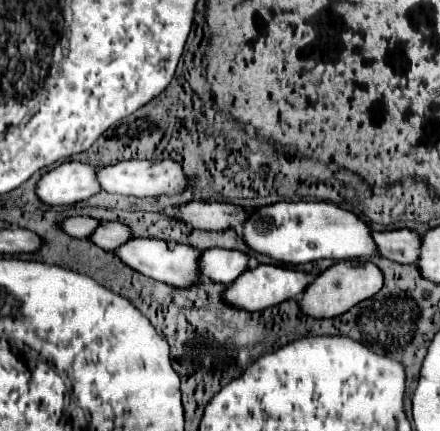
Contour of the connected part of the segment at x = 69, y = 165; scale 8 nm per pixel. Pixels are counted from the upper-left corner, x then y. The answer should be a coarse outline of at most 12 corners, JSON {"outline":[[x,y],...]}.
{"outline":[[63,162],[35,184],[43,204],[87,200],[101,188],[95,168]]}

